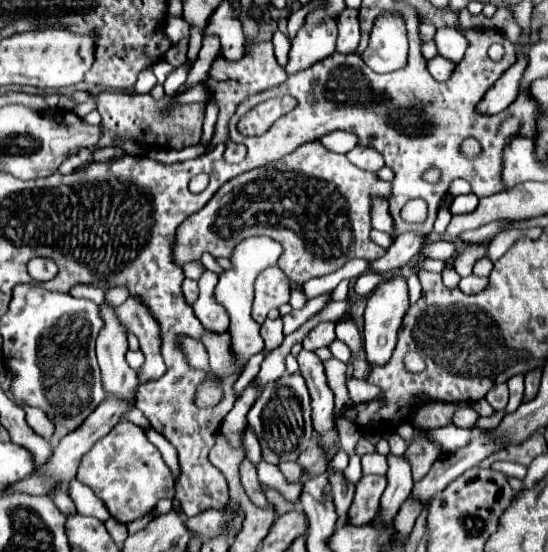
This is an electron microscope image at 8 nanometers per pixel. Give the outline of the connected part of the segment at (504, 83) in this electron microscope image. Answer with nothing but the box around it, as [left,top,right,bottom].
[476,52,528,116]

